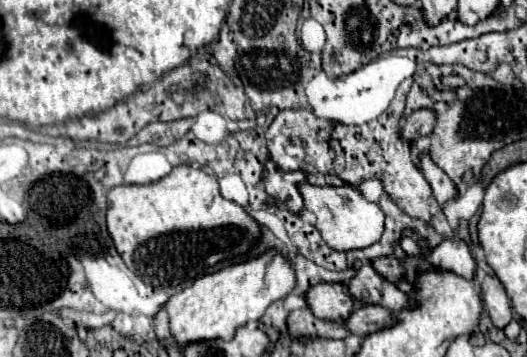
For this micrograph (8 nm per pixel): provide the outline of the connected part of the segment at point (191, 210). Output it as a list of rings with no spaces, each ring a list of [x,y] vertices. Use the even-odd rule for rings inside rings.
[[[178,165],[166,177],[148,185],[118,185],[110,189],[106,225],[114,247],[128,269],[154,287],[194,281],[206,267],[214,267],[222,259],[248,251],[256,243],[256,237],[260,237],[260,227],[256,221],[240,205],[220,195],[218,179],[192,165]]]

